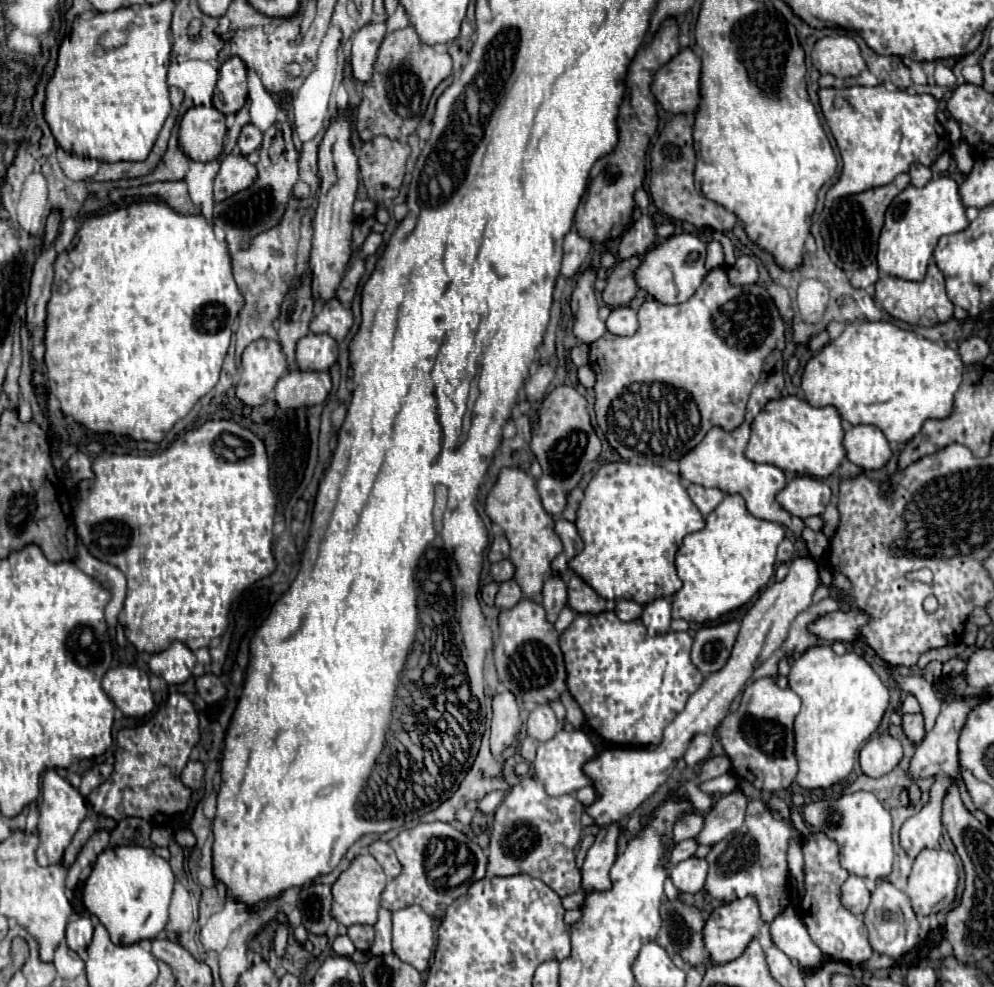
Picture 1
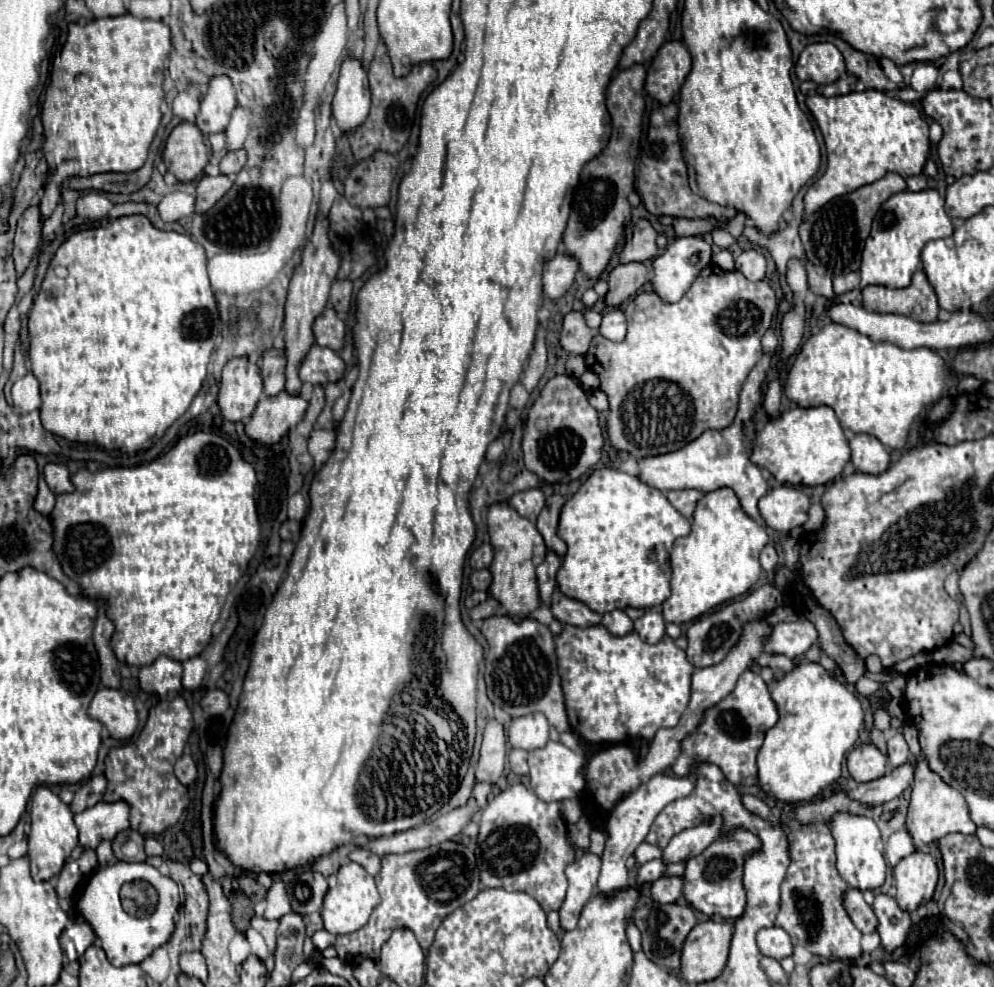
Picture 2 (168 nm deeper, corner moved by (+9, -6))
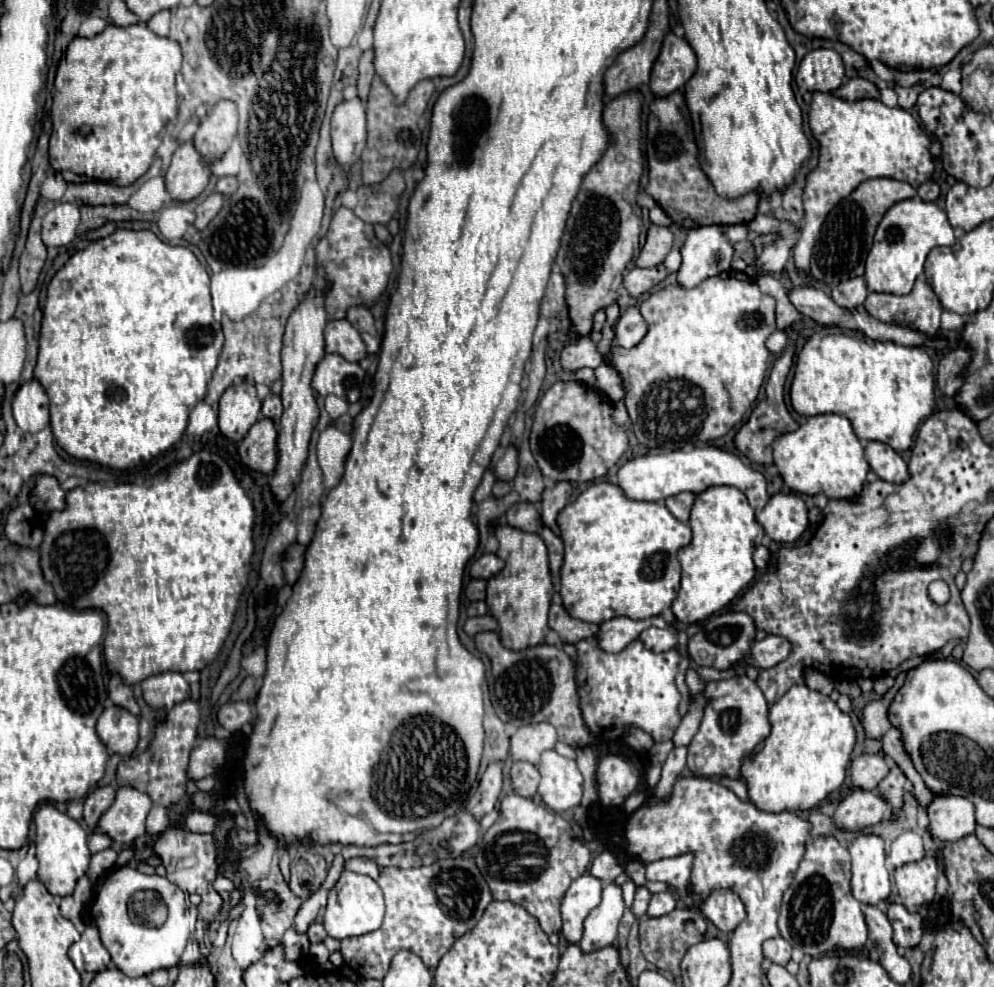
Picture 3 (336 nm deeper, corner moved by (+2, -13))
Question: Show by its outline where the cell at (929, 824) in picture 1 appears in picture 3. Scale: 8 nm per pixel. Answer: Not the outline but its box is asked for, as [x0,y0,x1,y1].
[928,796,974,842]

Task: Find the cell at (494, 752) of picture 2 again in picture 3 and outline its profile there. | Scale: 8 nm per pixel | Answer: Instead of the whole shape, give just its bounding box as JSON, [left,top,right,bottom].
[466,762,502,820]

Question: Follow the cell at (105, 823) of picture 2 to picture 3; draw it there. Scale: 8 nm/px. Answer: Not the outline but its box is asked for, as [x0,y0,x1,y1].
[94,786,152,844]

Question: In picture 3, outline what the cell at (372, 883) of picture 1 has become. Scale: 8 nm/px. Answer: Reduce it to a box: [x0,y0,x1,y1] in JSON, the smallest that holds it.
[324,870,384,938]

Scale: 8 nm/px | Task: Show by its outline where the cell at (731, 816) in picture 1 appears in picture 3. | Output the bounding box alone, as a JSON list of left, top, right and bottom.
[646,854,696,908]

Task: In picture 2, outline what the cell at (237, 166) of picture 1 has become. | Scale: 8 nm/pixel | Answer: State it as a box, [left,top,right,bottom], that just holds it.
[195,175,233,213]

